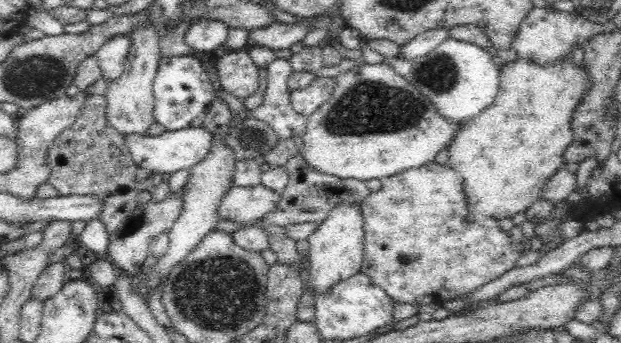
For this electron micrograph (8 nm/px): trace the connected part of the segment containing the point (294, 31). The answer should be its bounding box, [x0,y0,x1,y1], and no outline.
[246,23,312,51]

